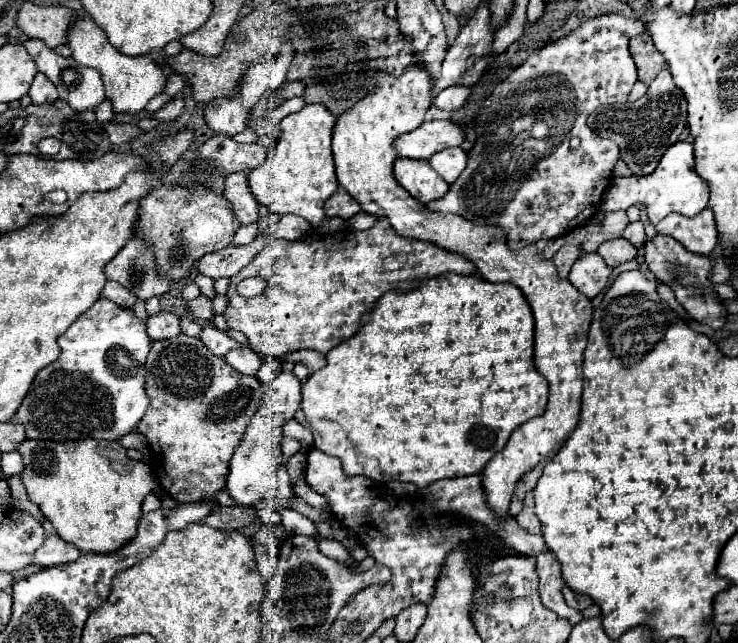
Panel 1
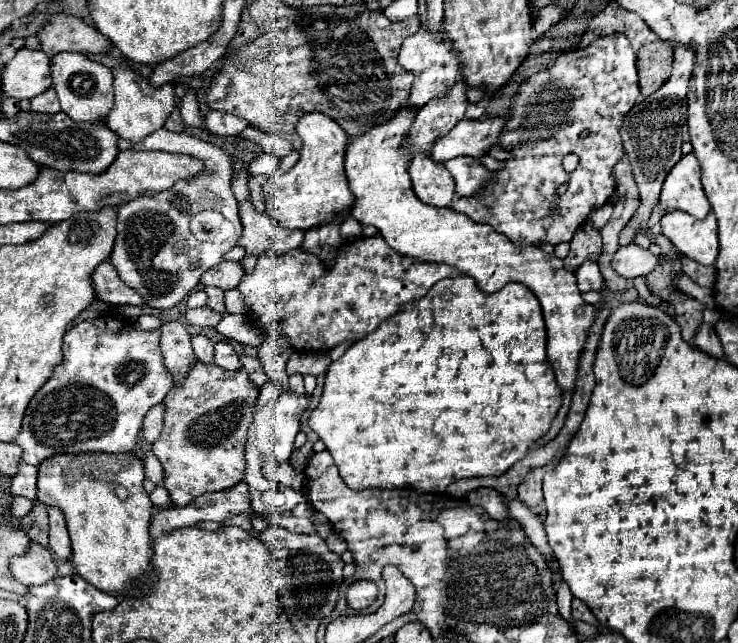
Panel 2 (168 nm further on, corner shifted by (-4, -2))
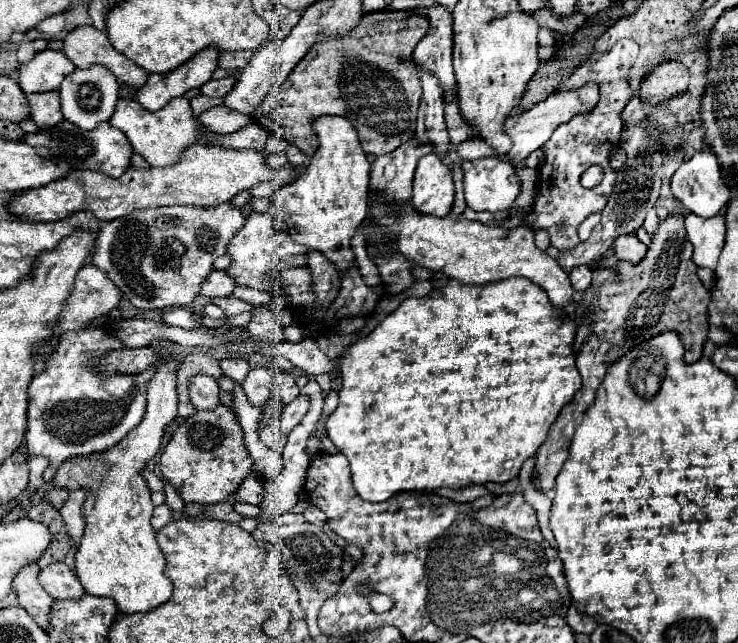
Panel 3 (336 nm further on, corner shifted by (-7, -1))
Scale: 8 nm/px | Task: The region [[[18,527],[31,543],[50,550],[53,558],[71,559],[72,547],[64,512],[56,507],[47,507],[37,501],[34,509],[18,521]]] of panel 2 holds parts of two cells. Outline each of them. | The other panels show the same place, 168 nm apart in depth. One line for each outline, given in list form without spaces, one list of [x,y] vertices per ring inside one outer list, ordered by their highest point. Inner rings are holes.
[[[37,501],[34,509],[18,521],[18,527],[28,536],[31,543],[49,549],[48,507]]]
[[[48,507],[49,550],[53,558],[71,559],[72,547],[64,512],[56,507]]]

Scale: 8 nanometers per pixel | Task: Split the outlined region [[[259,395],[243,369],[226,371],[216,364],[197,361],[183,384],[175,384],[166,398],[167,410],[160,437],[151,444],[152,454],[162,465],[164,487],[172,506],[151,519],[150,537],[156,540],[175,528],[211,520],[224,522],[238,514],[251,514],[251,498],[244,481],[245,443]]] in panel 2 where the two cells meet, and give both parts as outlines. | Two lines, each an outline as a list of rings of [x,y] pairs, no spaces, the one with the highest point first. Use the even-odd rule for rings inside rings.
[[[197,361],[183,384],[175,384],[166,398],[167,410],[160,437],[151,444],[162,465],[164,487],[172,506],[184,507],[199,496],[236,486],[245,478],[245,443],[259,395],[243,369],[226,371],[216,364]]]
[[[243,481],[232,488],[199,496],[198,499],[184,507],[169,506],[168,509],[160,510],[151,519],[150,537],[151,540],[156,540],[162,534],[171,532],[175,528],[194,526],[207,520],[221,523],[238,514],[250,515],[251,512],[253,512],[253,509],[251,508],[250,491],[246,481]]]

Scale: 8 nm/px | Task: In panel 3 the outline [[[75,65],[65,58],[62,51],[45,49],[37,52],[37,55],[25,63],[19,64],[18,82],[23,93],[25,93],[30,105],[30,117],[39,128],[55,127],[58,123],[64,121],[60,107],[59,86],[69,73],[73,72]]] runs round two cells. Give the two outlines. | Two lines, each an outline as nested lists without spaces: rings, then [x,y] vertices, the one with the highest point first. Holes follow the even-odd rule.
[[[45,49],[25,63],[19,64],[18,82],[25,95],[58,91],[75,65],[65,58],[62,51]]]
[[[58,91],[33,93],[26,97],[30,105],[30,117],[39,128],[55,127],[64,121]]]

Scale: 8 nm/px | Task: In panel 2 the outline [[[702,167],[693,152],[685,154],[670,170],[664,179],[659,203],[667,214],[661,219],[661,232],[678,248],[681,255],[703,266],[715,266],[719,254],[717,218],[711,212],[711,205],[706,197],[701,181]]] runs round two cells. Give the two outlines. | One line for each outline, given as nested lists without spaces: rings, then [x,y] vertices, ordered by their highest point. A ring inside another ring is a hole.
[[[693,152],[685,154],[664,179],[659,203],[667,212],[682,210],[694,218],[704,218],[711,212],[701,181],[702,167]]]
[[[682,210],[667,212],[661,219],[661,232],[670,240],[673,247],[678,248],[681,255],[698,262],[703,266],[715,266],[719,254],[719,237],[717,218],[714,212],[709,212],[706,217],[698,219]]]

